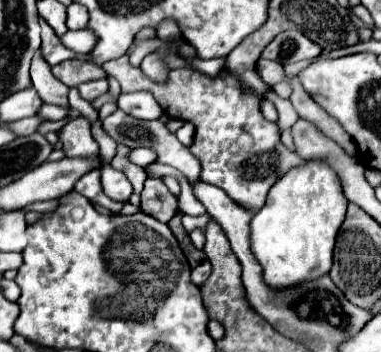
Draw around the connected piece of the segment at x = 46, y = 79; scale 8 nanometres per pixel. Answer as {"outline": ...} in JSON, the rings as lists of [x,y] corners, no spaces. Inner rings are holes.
{"outline":[[[35,53],[33,61],[31,61],[31,83],[37,89],[43,103],[51,103],[51,105],[59,105],[59,107],[69,109],[67,119],[75,119],[75,117],[81,115],[79,111],[69,107],[69,103],[67,103],[67,91],[69,91],[67,85],[59,83],[59,79],[55,79],[51,75],[51,67],[41,57],[41,53]]]}

